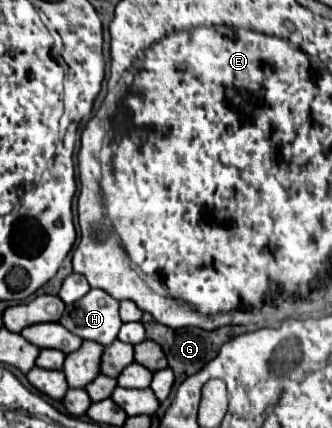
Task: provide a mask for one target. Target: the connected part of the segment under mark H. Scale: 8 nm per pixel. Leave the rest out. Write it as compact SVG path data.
M89 290L81 300L67 304L61 320L59 320L69 332L81 336L83 340L95 340L103 346L109 346L121 328L121 318L119 318L119 300L115 300L113 296L107 296L107 292L101 290Z

